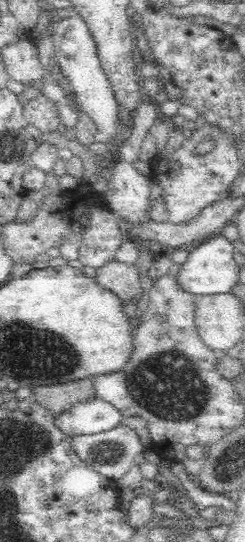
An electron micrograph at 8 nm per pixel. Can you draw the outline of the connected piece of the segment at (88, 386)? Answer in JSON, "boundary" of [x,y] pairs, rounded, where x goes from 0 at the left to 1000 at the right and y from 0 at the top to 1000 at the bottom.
{"boundary":[[[355,696],[237,710],[167,710],[131,716],[131,740],[212,756],[237,768],[318,742],[384,731],[384,701]]]}

